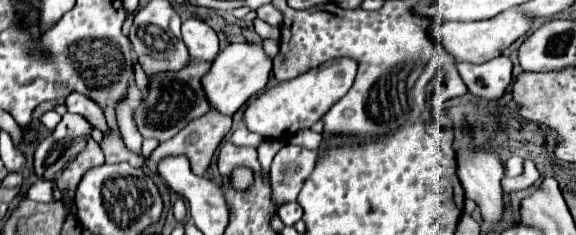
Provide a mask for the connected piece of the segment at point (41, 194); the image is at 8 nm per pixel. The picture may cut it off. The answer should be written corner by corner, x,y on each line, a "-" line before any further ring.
37,180
37,182
27,190
25,196
27,196
27,200
35,200
35,202
49,202
49,200
51,200
51,184

